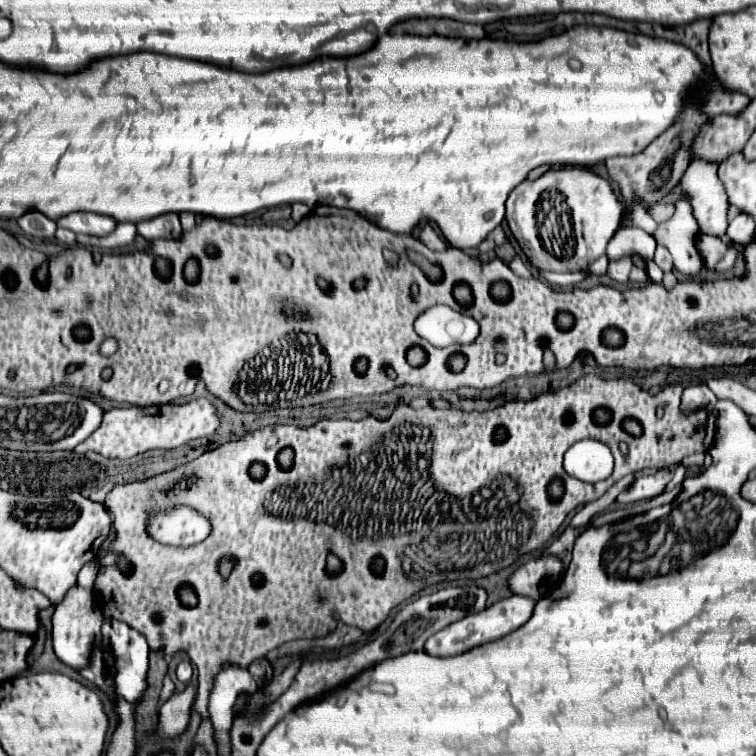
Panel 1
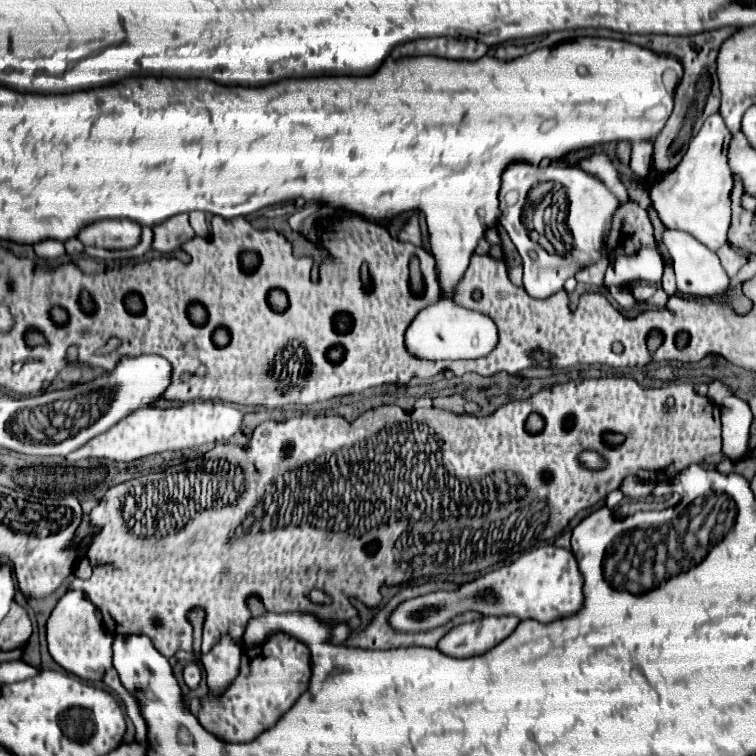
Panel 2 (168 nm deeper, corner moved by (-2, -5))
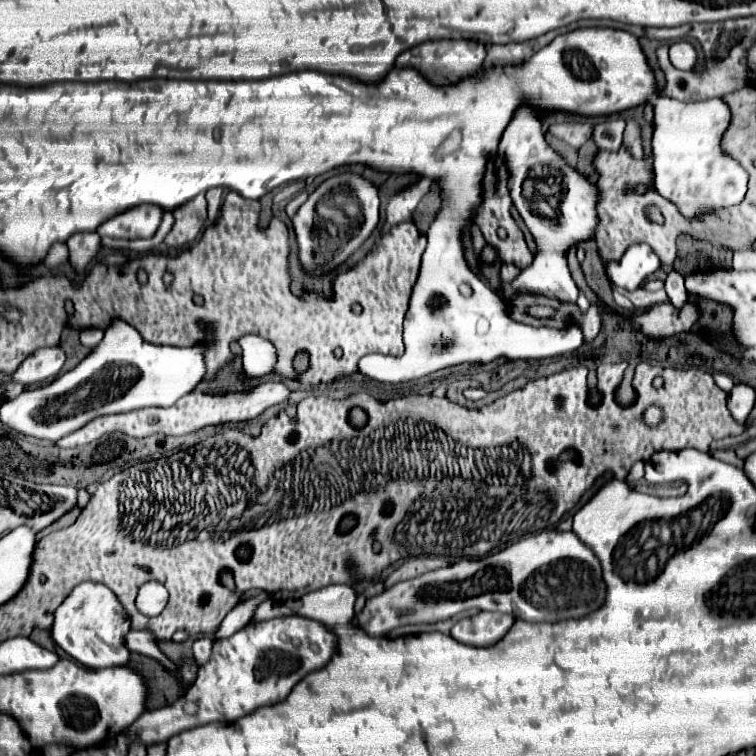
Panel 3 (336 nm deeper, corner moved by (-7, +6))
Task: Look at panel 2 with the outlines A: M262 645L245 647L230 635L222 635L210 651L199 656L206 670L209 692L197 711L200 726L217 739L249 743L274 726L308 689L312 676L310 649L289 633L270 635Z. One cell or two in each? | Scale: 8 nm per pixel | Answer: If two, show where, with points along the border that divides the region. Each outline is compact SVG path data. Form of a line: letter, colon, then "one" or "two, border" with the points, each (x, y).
A: two, border (242, 646), (236, 675), (222, 691), (209, 692)

